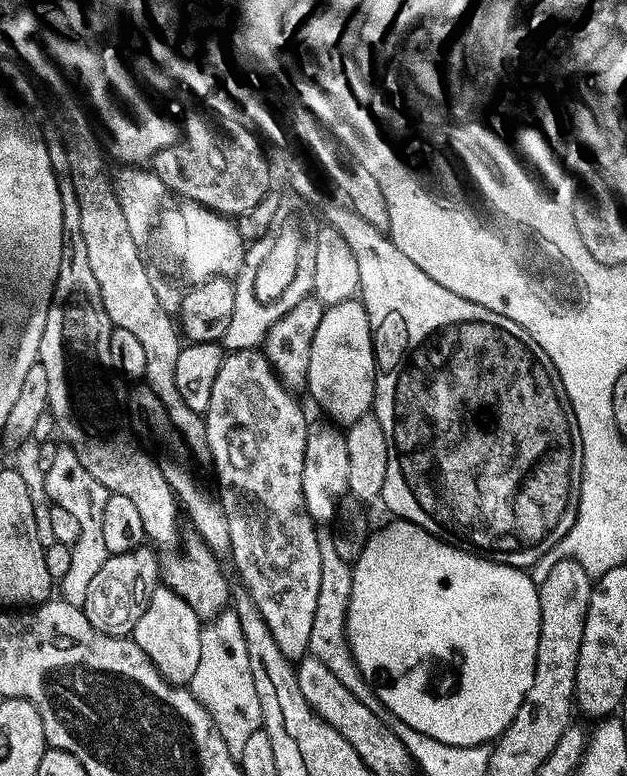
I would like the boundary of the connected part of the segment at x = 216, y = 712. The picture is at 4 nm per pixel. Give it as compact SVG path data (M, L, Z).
M225 611L205 627L202 662L198 665L198 674L194 674L190 691L216 723L229 751L239 758L246 741L263 729L264 715L262 702L258 702L258 689L254 687L254 673L250 671L250 650L246 650L242 622L235 611Z

